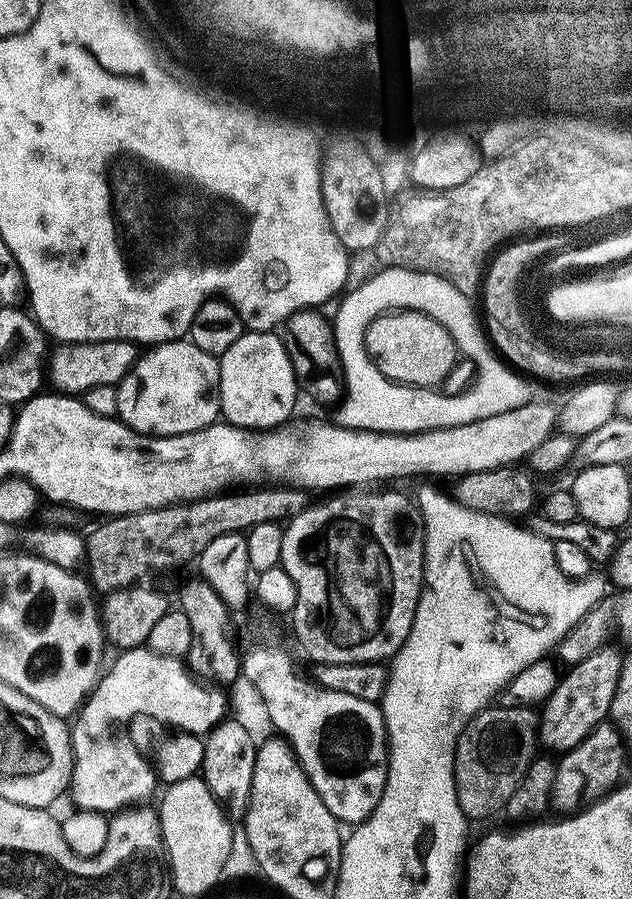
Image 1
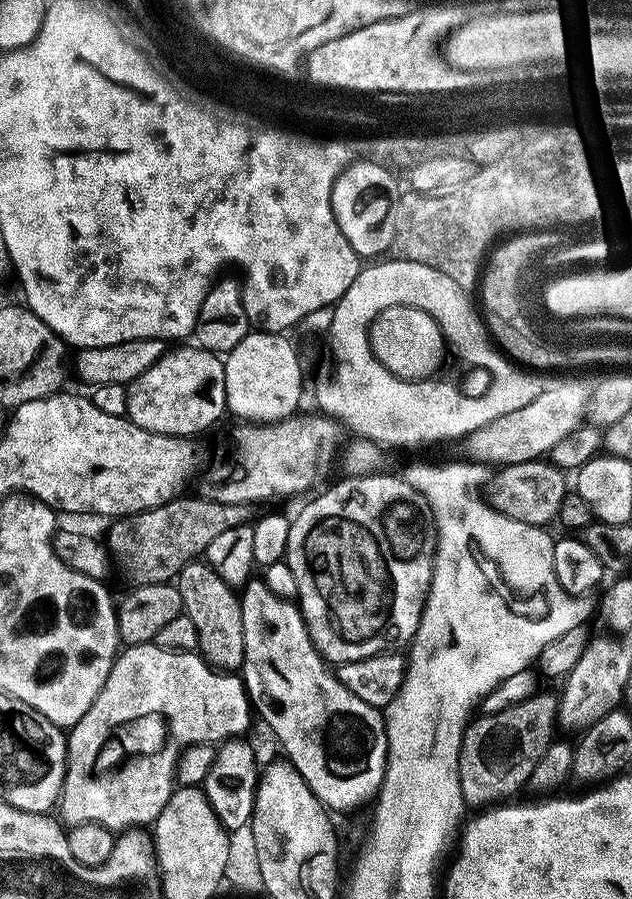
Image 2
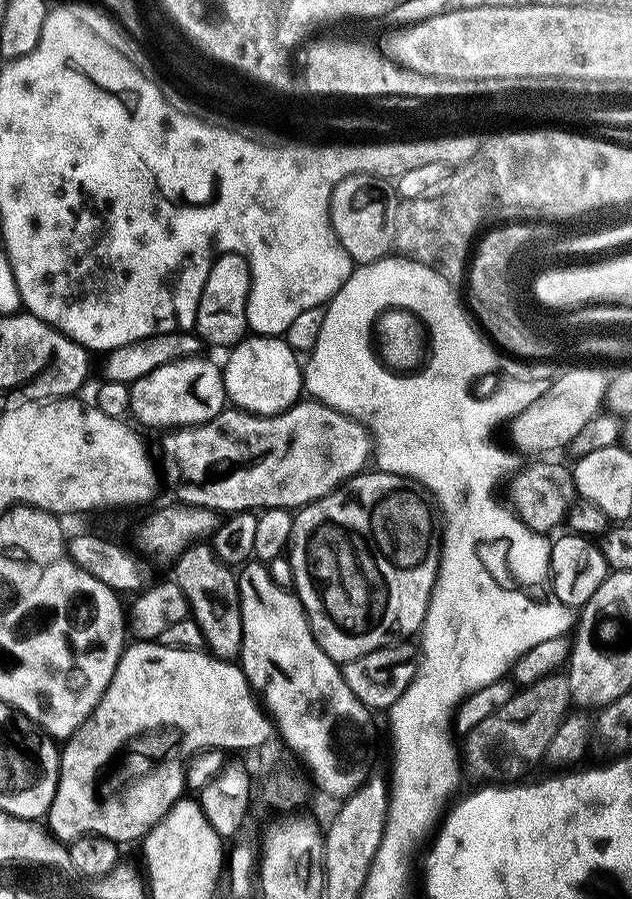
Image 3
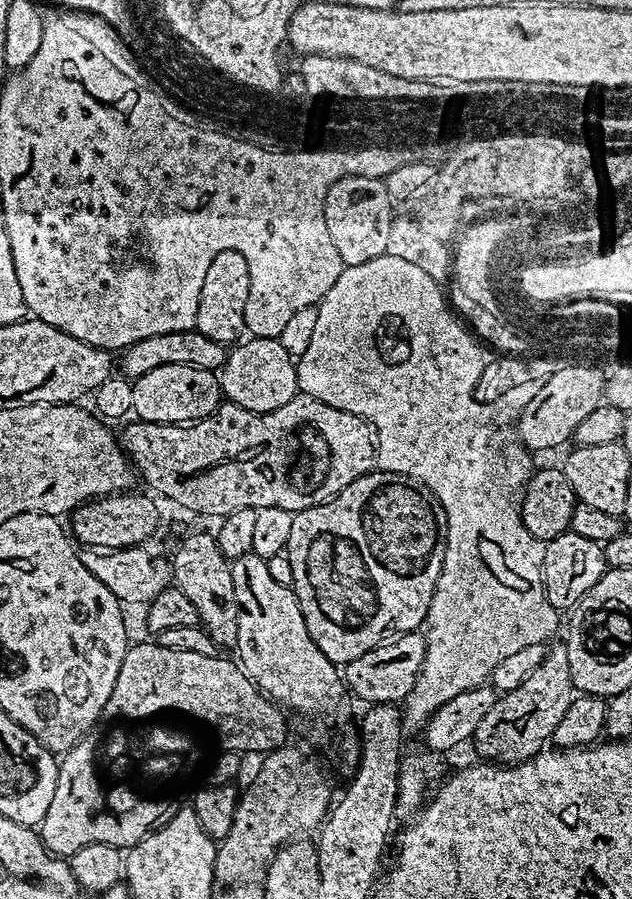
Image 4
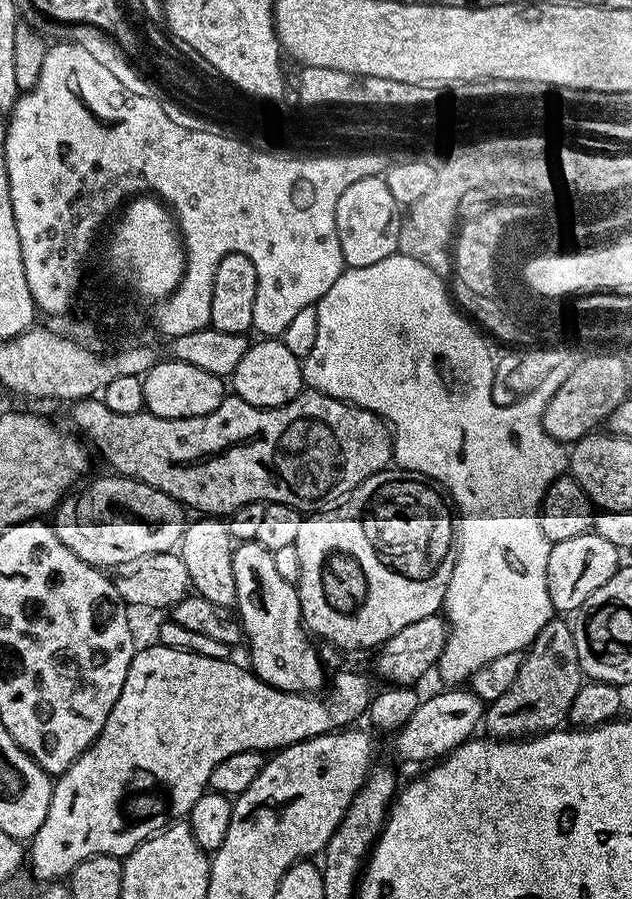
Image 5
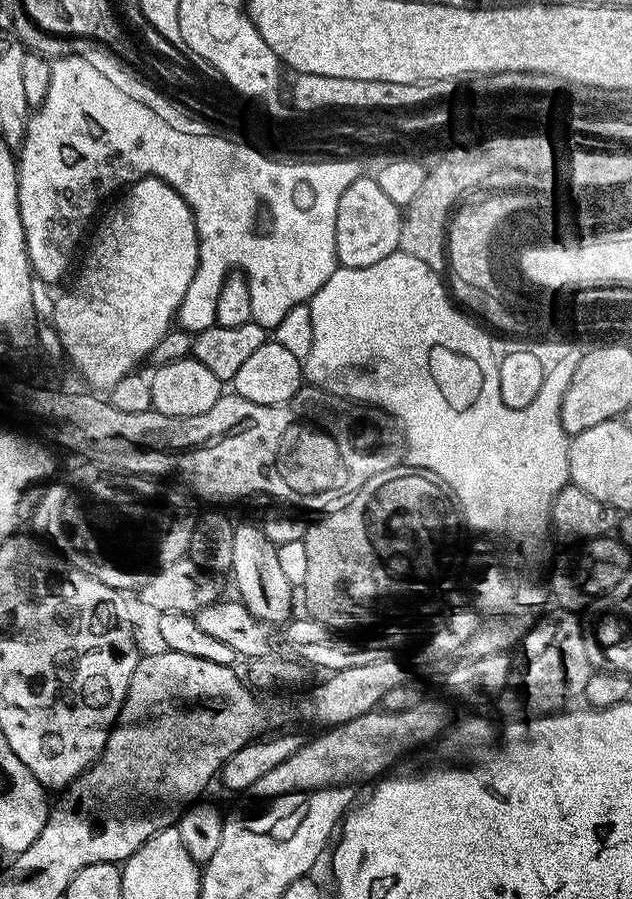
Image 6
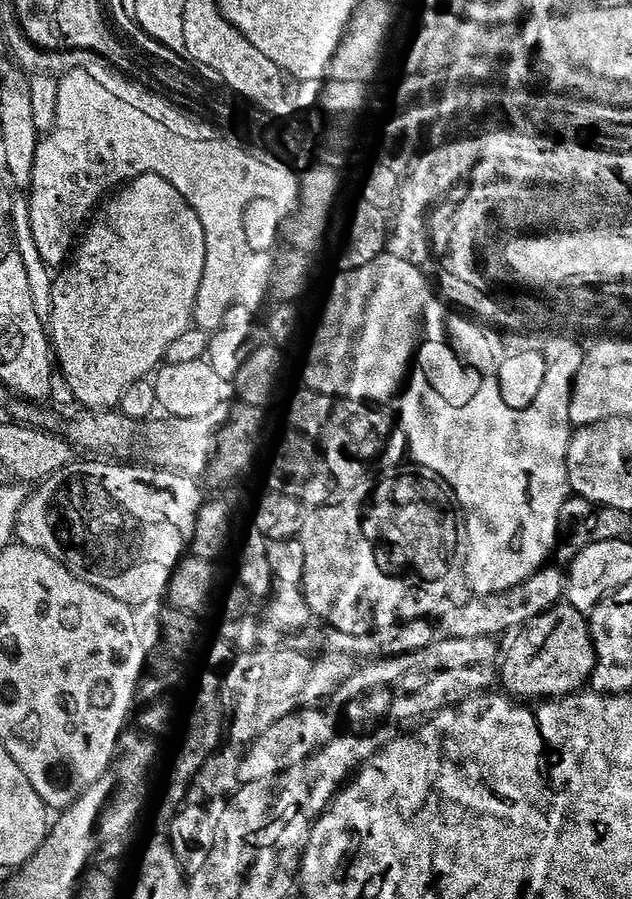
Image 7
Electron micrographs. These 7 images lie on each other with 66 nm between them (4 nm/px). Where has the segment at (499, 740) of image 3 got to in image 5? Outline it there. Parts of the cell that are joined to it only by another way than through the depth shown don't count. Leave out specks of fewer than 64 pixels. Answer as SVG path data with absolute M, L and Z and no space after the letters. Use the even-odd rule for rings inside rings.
M553 618L546 626L542 626L542 630L527 649L513 684L500 698L487 705L482 724L485 729L488 727L489 737L507 738L509 741L522 740L559 729L567 721L572 699L574 694L578 694L582 683L582 673L578 662L578 650L574 646L572 624L564 620L567 619Z

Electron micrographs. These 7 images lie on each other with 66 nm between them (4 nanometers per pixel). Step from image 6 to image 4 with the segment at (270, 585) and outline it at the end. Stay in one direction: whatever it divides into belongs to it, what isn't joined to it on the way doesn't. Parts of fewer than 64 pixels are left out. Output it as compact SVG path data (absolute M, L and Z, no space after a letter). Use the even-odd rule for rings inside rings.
M247 554L231 561L234 594L238 594L238 638L234 652L240 655L239 667L271 703L297 712L308 720L312 732L332 748L328 760L340 772L355 773L360 762L361 742L358 728L348 713L350 693L341 669L318 650L310 630L306 630L300 603L291 587L273 579L267 560Z

